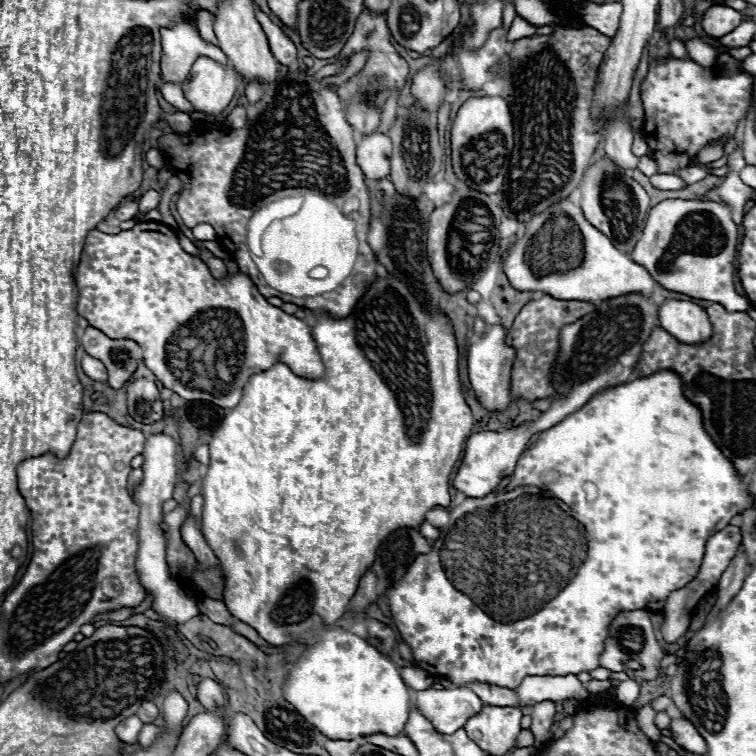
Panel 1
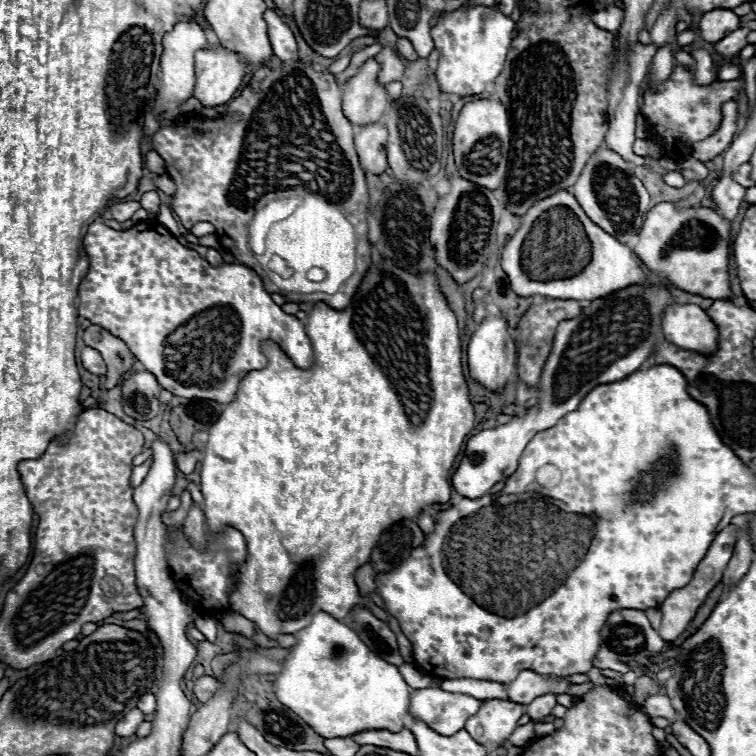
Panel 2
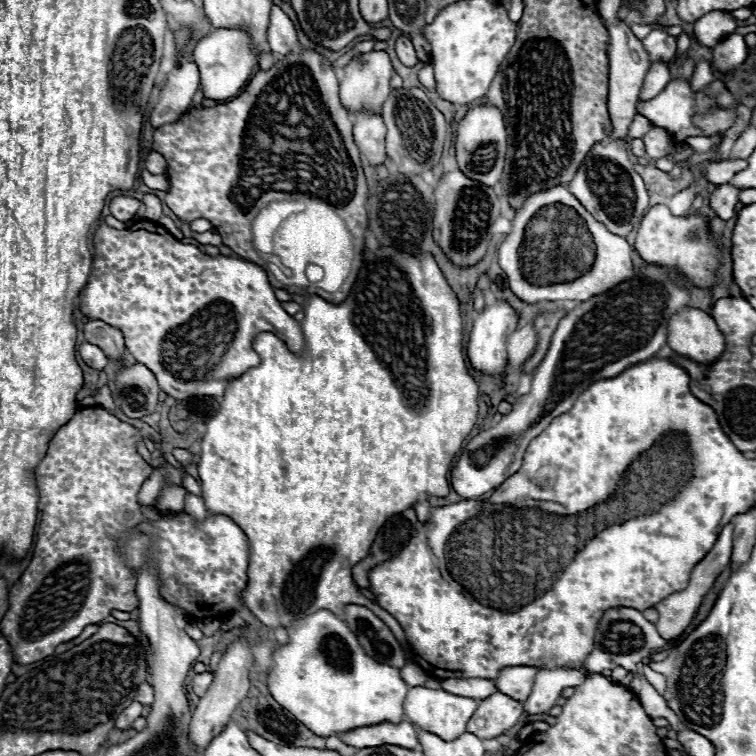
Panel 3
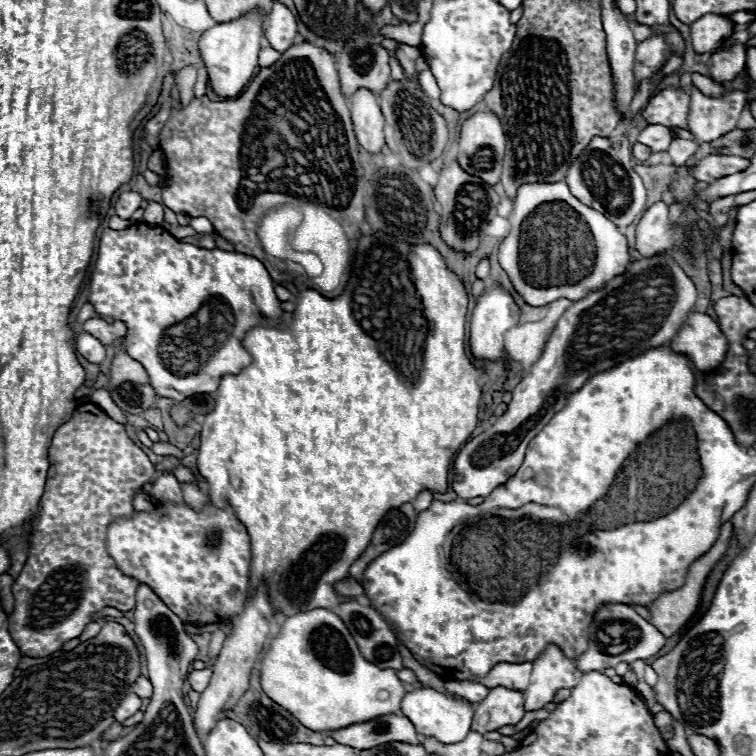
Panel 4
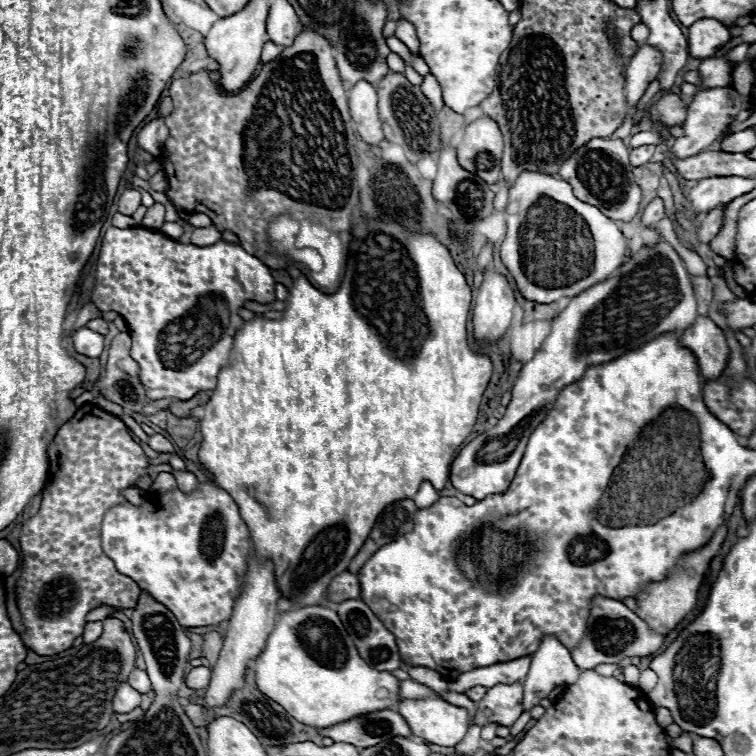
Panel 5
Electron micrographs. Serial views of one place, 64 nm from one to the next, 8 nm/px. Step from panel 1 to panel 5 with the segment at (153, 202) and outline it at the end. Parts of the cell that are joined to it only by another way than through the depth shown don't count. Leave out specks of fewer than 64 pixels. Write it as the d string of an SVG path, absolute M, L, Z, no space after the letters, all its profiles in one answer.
M162 204L150 206L148 212L146 212L146 216L144 216L144 220L142 220L142 226L158 230L162 224L164 224L164 206Z

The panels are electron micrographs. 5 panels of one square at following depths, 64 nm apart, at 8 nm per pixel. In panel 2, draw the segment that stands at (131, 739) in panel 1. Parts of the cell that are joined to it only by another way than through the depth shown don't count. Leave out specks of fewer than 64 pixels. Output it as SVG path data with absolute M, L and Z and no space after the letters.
M138 708L130 710L130 712L116 724L116 734L122 736L122 738L134 736L134 734L136 734L136 728L138 728L138 724L140 724L142 720L144 720L144 714L142 714Z

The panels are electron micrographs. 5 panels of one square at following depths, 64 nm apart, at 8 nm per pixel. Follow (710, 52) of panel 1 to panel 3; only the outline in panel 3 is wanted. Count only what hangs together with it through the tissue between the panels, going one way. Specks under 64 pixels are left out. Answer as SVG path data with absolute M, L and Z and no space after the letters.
M702 58L702 60L696 64L696 70L694 70L692 78L690 78L690 86L692 86L692 90L698 92L698 90L702 90L706 84L710 84L710 82L714 82L714 80L716 80L716 72L714 72L714 68L710 66L708 60Z

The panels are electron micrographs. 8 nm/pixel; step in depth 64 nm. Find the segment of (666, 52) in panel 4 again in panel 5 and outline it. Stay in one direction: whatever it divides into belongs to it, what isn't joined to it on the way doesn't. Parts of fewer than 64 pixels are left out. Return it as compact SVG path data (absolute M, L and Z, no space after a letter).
M642 44L636 54L630 58L626 70L626 100L628 104L636 104L646 92L648 84L658 76L662 64L660 50L652 44Z

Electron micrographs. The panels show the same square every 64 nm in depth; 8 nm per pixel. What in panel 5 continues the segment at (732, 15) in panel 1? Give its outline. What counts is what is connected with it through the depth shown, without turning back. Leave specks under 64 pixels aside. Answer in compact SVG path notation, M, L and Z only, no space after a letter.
M702 18L690 26L688 46L694 58L712 58L730 40L728 26L714 18Z

